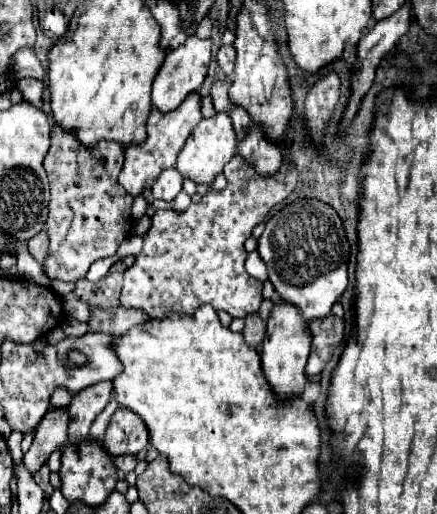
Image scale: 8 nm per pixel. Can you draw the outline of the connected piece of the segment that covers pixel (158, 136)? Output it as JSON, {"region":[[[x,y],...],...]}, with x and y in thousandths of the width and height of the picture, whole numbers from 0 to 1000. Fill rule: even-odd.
{"region":[[[455,181],[428,187],[428,195],[419,195],[400,218],[368,222],[359,210],[350,210],[341,222],[341,233],[332,241],[336,272],[318,284],[304,280],[304,284],[286,288],[286,319],[281,319],[281,331],[272,335],[272,358],[291,374],[300,374],[300,381],[309,381],[309,385],[323,381],[323,374],[355,354],[355,342],[364,342],[364,335],[400,323],[410,292],[419,288],[428,265],[442,257],[442,249],[455,237],[460,237],[460,187]]]}

